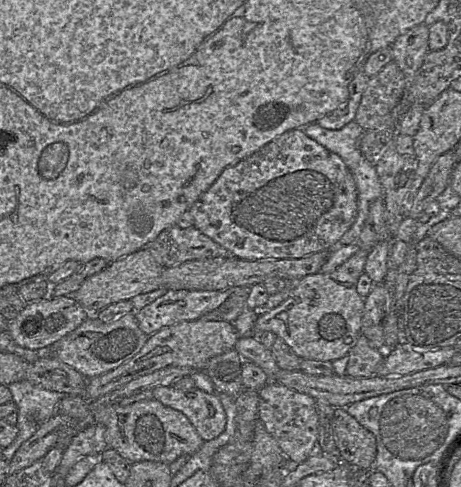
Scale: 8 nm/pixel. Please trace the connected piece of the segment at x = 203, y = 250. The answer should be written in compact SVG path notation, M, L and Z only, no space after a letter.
M178 225L169 227L146 247L151 250L156 261L164 268L196 259L230 255L227 249L194 226L189 228L180 228Z

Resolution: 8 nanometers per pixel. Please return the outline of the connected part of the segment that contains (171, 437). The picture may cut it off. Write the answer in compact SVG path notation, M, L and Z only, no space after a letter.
M156 399L126 406L93 406L93 416L95 423L101 423L106 428L105 441L108 447L131 463L150 460L171 464L182 455L193 455L204 443L185 414Z

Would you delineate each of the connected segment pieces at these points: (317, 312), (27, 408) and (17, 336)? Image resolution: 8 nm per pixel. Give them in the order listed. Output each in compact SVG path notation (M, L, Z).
M359 249L334 271L330 273L317 272L296 281L286 300L271 310L259 311L254 331L273 332L302 359L334 361L347 355L360 335L365 298L358 294L356 285L360 275L364 273L369 251Z
M28 381L14 382L7 387L17 406L18 416L18 435L14 442L2 451L4 458L10 462L20 446L57 413L57 405L67 394L42 389Z
M72 295L44 297L27 303L15 319L7 322L6 331L17 345L31 350L45 351L52 344L74 331L88 317L86 310Z

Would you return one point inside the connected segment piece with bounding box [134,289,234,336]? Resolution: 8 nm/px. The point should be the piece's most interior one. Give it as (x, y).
(174, 306)

